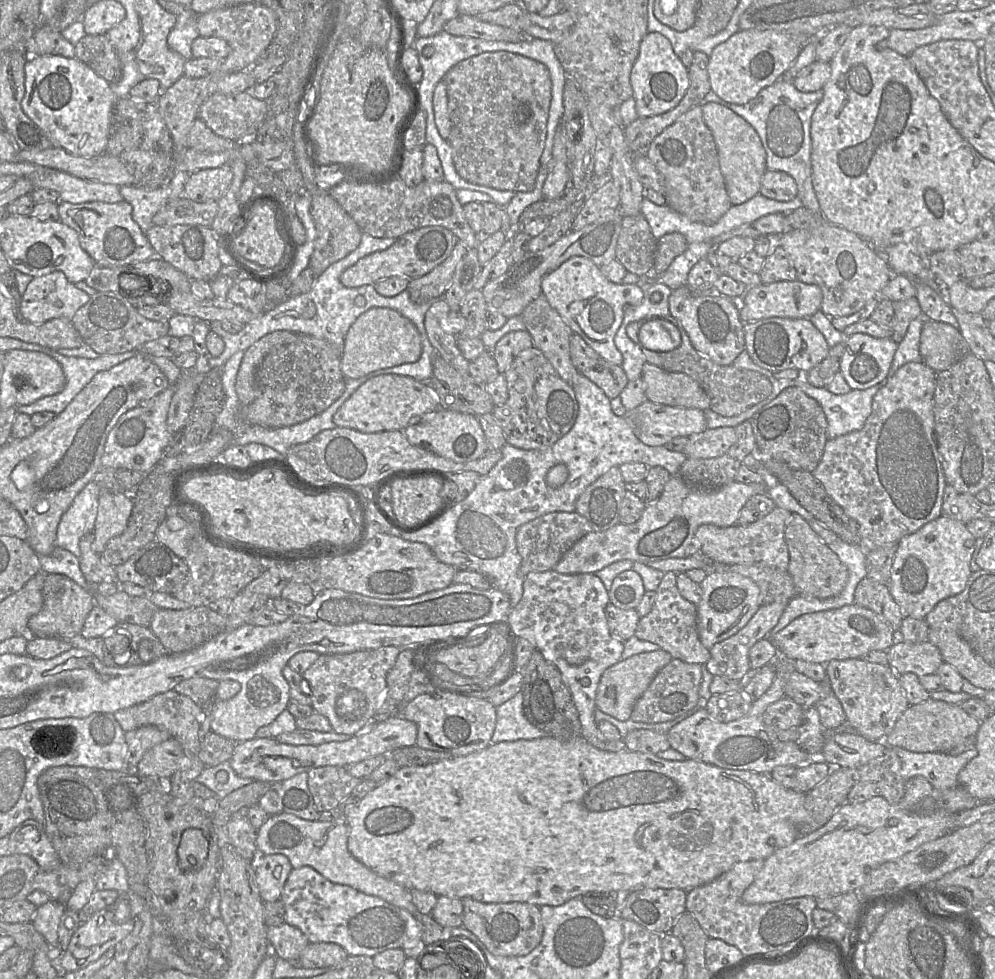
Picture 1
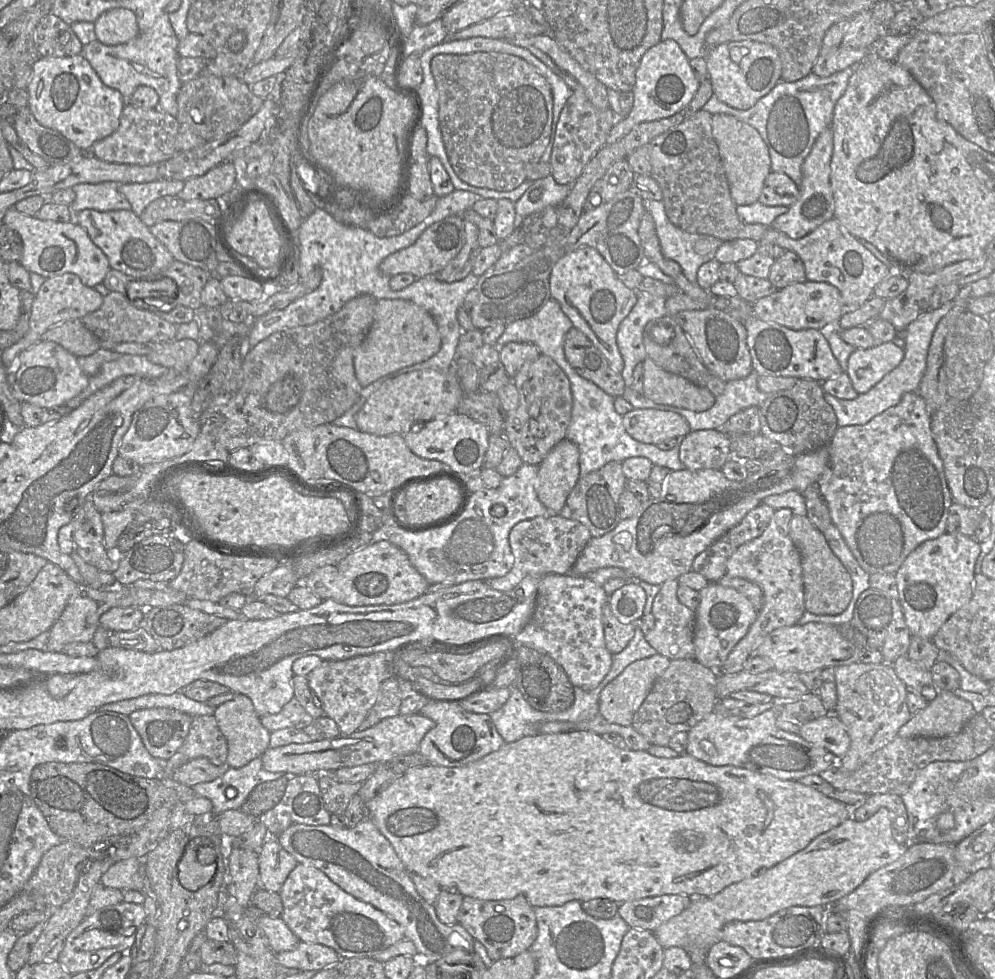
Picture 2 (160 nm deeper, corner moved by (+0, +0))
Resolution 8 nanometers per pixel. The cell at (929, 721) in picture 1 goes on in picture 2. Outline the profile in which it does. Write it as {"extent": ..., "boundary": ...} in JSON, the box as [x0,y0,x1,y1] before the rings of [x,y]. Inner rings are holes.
{"extent":[897,690,975,738],"boundary":[[[942,690],[924,709],[912,714],[897,735],[902,738],[940,738],[954,735],[975,714],[970,702],[957,697],[953,691]]]}

